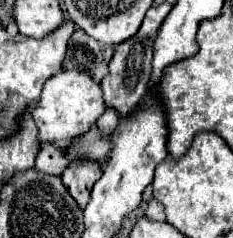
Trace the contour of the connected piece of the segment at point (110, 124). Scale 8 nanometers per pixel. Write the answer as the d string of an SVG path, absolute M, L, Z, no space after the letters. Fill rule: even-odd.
M106 110L96 124L98 124L98 128L102 130L102 134L108 134L108 132L112 132L112 130L118 126L118 122L120 122L120 120L116 118L116 112L114 112L114 110Z

